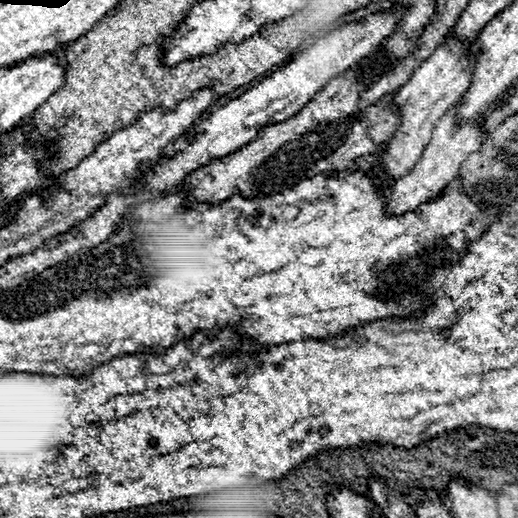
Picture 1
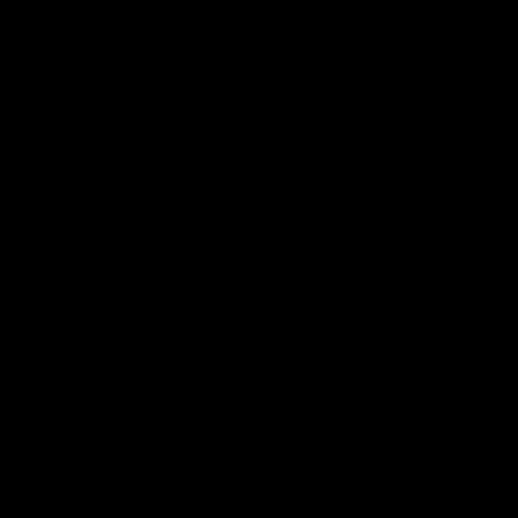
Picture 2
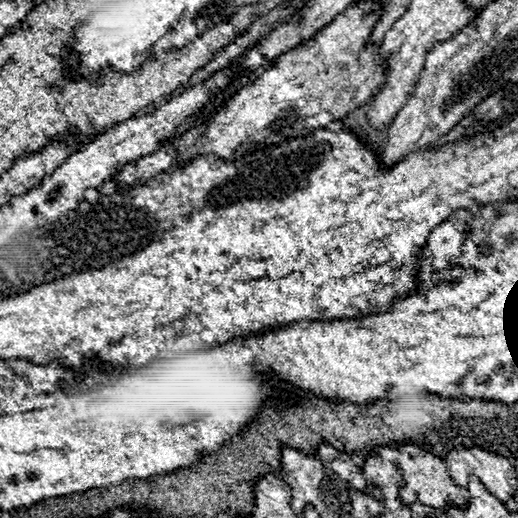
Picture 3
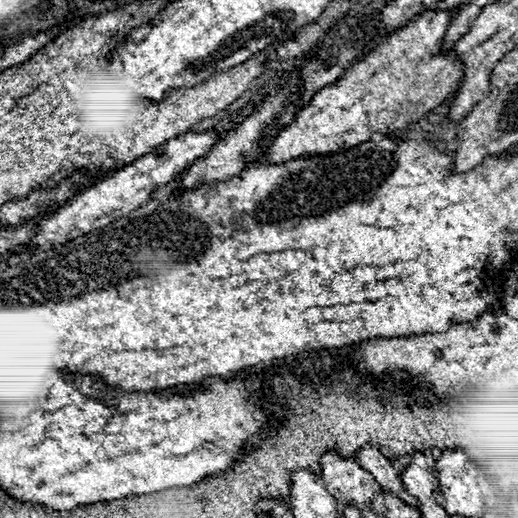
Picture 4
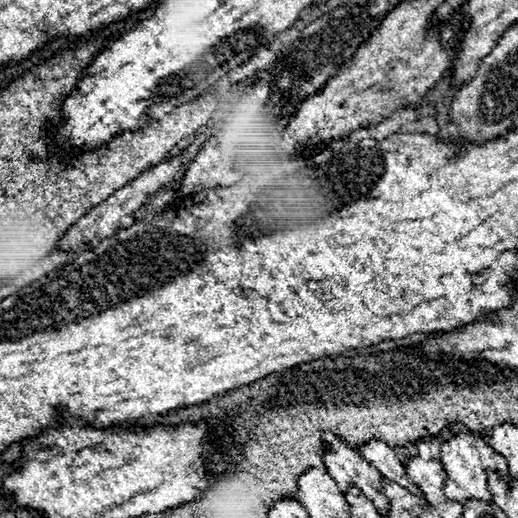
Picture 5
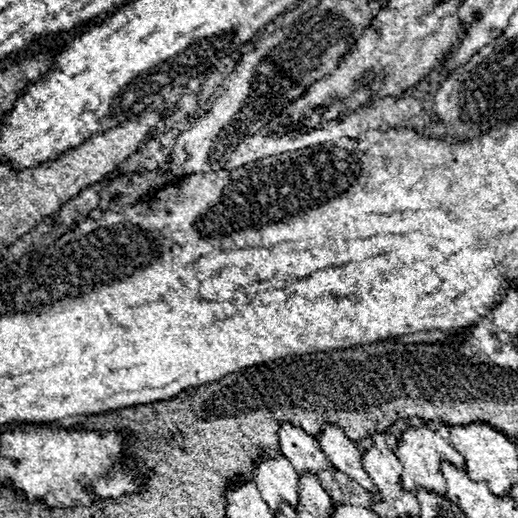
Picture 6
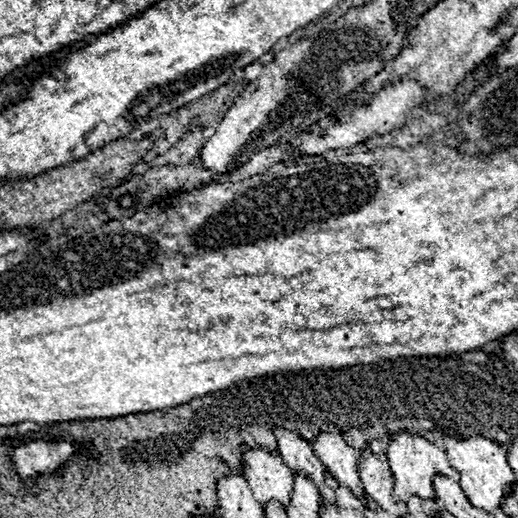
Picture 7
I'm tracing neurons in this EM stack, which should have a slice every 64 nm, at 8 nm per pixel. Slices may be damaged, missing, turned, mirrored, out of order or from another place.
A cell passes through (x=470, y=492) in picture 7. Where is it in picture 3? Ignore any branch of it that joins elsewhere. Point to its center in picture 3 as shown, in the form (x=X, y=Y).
(x=498, y=475)

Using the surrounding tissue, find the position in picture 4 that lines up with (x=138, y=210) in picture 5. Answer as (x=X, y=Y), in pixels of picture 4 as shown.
(x=149, y=189)

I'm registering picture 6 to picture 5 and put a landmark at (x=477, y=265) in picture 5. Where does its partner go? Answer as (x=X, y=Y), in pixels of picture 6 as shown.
(x=449, y=270)

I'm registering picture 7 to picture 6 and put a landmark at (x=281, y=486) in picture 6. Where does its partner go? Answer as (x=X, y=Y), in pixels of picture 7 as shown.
(x=280, y=498)

